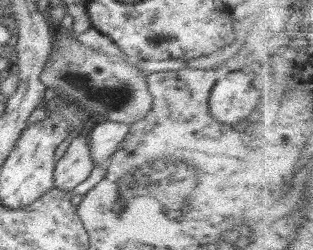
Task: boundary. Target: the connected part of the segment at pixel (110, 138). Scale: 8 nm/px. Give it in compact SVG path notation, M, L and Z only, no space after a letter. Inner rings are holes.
M104 121L97 124L87 137L93 163L105 169L111 154L116 152L116 146L124 140L128 131L129 124L124 122Z

